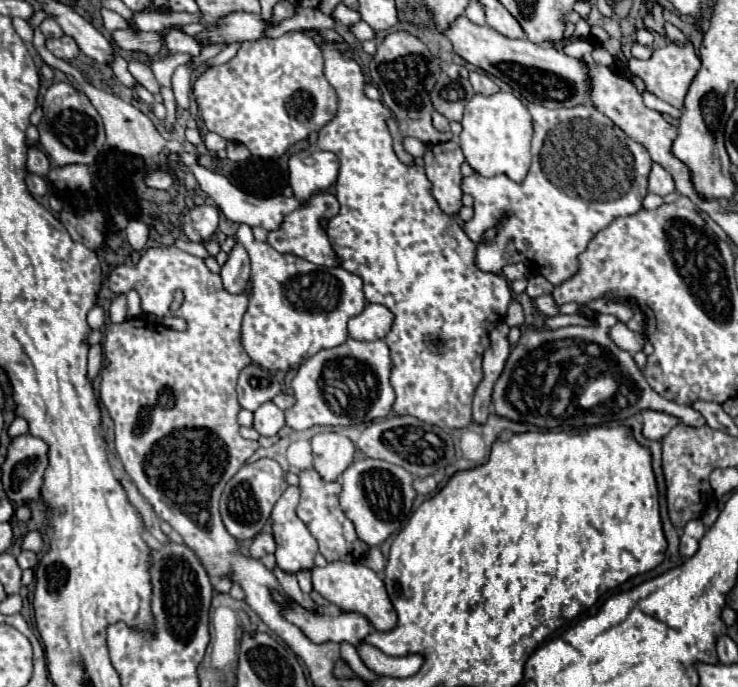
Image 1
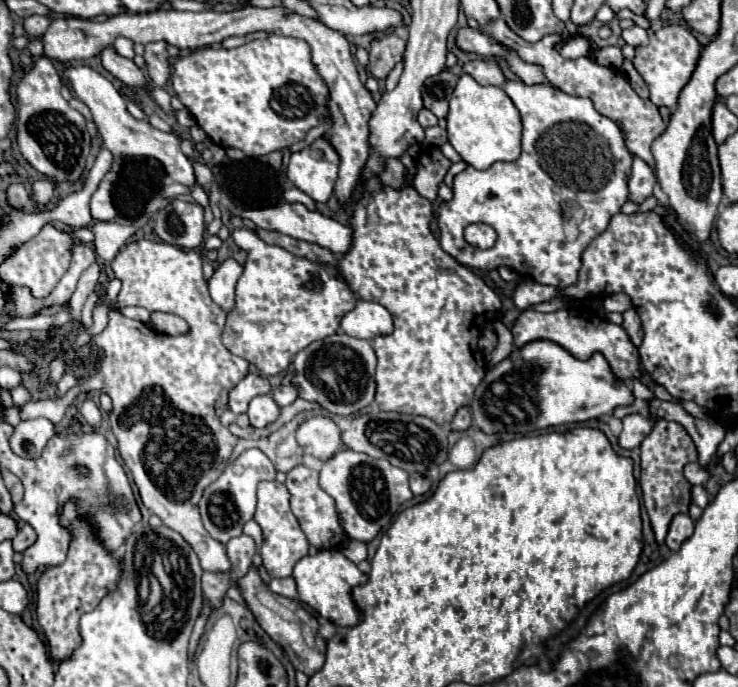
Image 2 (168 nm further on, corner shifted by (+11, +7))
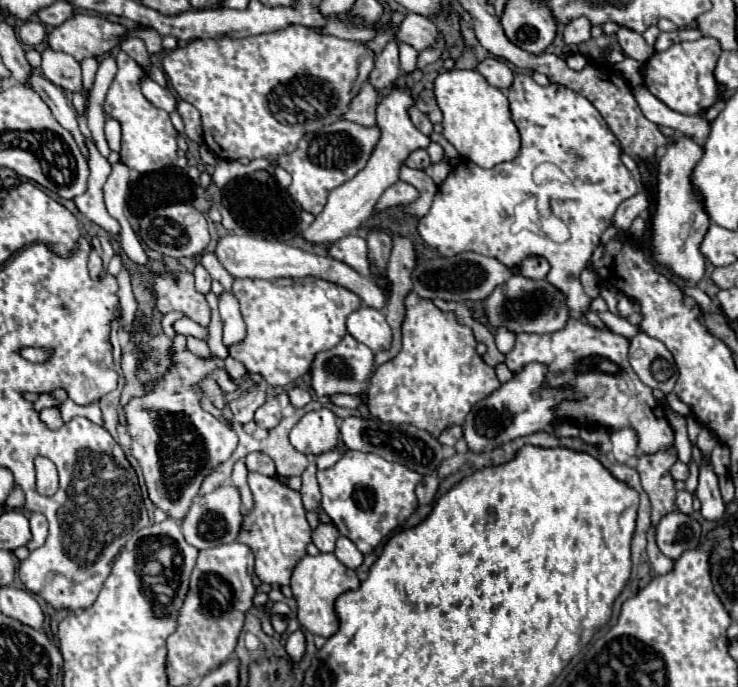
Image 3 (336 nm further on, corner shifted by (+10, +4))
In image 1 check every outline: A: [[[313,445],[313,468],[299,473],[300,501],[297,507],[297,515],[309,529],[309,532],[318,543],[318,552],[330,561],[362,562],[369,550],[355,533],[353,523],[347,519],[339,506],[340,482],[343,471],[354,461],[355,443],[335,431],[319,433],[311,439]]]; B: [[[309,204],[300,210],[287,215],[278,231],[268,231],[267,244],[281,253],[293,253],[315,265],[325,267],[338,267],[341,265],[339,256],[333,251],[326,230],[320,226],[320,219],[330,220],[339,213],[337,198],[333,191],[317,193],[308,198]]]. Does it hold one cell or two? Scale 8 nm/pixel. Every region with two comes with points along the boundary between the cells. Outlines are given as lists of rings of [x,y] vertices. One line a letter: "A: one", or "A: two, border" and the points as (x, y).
A: two, border (313, 468), (327, 480), (338, 480)
B: one

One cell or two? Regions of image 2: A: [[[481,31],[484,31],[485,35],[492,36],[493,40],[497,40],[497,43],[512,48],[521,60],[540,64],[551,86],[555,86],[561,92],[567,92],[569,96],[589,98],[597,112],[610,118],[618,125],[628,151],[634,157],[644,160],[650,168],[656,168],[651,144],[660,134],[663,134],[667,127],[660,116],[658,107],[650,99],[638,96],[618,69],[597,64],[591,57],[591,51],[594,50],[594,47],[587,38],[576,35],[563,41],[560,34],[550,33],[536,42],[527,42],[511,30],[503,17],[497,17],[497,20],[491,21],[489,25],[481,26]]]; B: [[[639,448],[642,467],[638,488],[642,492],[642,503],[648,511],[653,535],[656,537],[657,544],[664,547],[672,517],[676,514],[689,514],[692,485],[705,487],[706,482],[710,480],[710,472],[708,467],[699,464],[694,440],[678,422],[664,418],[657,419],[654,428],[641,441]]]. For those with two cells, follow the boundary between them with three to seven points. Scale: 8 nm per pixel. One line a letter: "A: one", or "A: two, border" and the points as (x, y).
A: two, border (563, 41), (558, 46), (558, 50), (565, 58), (573, 59), (584, 55), (590, 56)
B: two, border (697, 461), (691, 461), (683, 468), (683, 476), (691, 485)

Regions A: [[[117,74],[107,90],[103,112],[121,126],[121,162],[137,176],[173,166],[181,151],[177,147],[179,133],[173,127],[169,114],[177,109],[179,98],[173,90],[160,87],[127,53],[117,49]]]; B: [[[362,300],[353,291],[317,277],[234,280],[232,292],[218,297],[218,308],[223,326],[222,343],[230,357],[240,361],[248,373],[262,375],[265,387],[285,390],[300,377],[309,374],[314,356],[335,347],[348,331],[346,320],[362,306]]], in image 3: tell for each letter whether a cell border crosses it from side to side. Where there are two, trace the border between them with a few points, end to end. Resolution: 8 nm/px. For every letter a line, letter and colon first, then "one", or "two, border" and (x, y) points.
A: two, border (145, 75), (140, 83), (141, 93), (153, 105), (169, 113)
B: two, border (232, 292), (244, 322), (245, 335), (239, 342), (232, 344), (228, 348)

